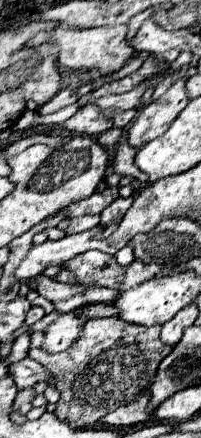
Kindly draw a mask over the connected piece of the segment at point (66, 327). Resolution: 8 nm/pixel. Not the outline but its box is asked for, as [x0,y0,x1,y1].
[42,308,86,352]

